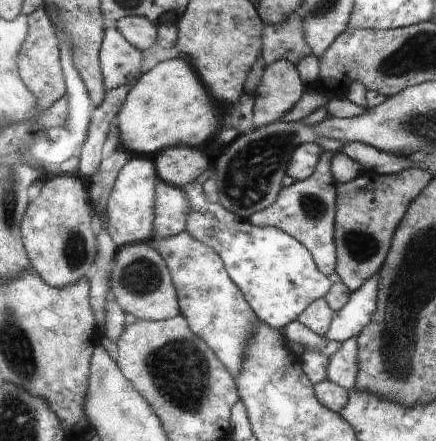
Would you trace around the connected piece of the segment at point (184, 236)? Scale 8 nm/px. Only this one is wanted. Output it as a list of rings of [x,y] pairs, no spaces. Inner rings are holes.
[[[187,231],[167,236],[154,243],[153,247],[169,265],[181,304],[181,314],[188,321],[191,331],[204,339],[230,374],[236,377],[241,369],[243,348],[250,338],[254,323],[259,319],[228,276],[222,259],[211,246],[201,243]]]

